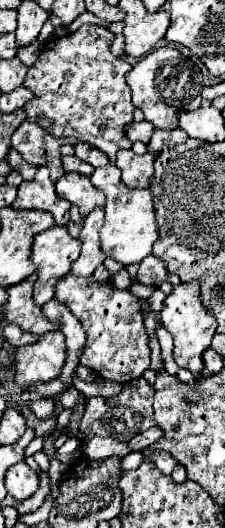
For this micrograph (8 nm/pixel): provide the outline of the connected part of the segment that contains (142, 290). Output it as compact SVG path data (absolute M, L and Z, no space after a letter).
M140 282L131 284L129 287L130 292L138 297L138 299L148 299L157 289L154 285L144 285Z

